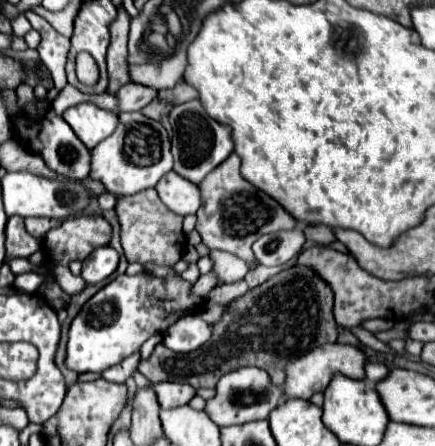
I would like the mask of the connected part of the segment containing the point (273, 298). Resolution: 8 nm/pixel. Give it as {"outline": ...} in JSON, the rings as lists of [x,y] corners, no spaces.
{"outline":[[[292,265],[228,303],[220,321],[212,325],[210,343],[206,341],[200,349],[188,355],[156,345],[152,355],[140,361],[138,371],[150,383],[176,381],[200,389],[214,387],[218,377],[238,367],[252,365],[264,369],[270,375],[272,385],[282,385],[286,363],[302,357],[318,345],[338,341],[338,323],[332,307],[334,293],[330,285],[314,269],[306,265]]]}

